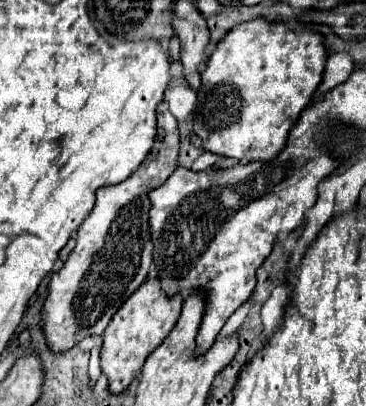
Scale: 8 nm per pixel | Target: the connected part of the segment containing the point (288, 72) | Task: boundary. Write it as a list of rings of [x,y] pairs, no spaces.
[[[257,17],[253,21],[235,25],[221,39],[221,43],[217,45],[217,49],[213,51],[213,55],[207,61],[207,69],[201,73],[201,93],[197,93],[197,107],[193,111],[193,117],[195,117],[193,131],[201,137],[203,149],[205,151],[211,151],[211,153],[217,153],[217,155],[223,155],[223,157],[233,157],[233,159],[239,159],[239,161],[243,161],[243,159],[245,161],[269,161],[269,159],[277,157],[277,153],[281,153],[281,147],[285,147],[285,141],[287,141],[289,131],[299,121],[301,111],[313,101],[313,97],[315,97],[315,93],[317,93],[317,89],[319,89],[319,85],[323,81],[325,63],[327,63],[327,49],[325,49],[323,37],[319,33],[292,31],[287,29],[287,25],[283,21],[275,23],[275,21],[267,21],[265,17]]]

